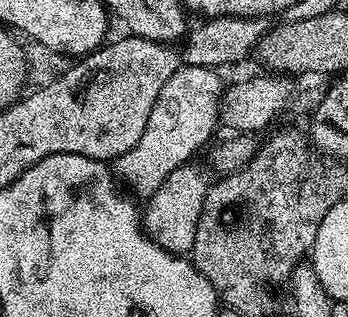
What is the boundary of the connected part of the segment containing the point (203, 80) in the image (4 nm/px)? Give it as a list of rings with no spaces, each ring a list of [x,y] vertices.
[[[185,64],[177,69],[171,78],[167,78],[167,83],[163,85],[163,90],[159,90],[159,98],[155,98],[155,106],[151,106],[151,114],[147,118],[147,127],[143,129],[143,138],[127,150],[127,154],[118,156],[115,161],[115,175],[118,181],[130,184],[134,188],[132,191],[138,197],[148,198],[159,190],[159,186],[181,164],[190,163],[194,159],[193,155],[208,142],[213,136],[213,127],[218,127],[219,113],[221,110],[221,98],[223,95],[223,83],[220,75],[215,74],[214,69]]]

